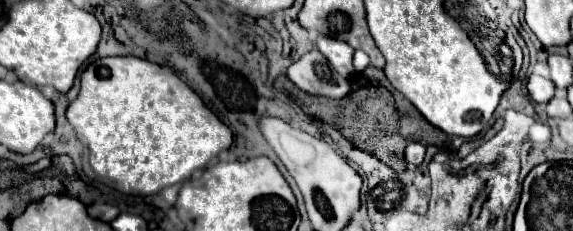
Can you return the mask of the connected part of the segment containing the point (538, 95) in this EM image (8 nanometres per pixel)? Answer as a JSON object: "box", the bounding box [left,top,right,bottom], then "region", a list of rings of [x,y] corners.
{"box":[526,73,556,103],"region":[[[532,73],[530,79],[528,79],[526,89],[528,89],[528,95],[530,95],[530,99],[534,103],[548,103],[554,97],[554,89],[556,87],[554,87],[554,83],[550,79]]]}

